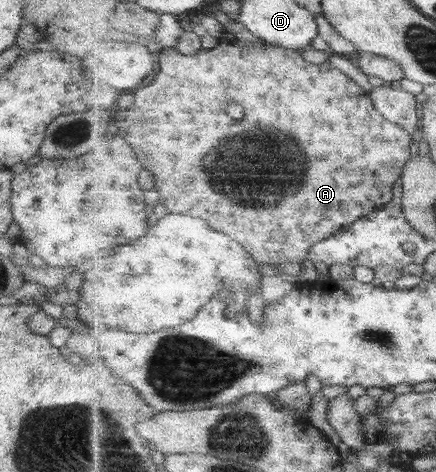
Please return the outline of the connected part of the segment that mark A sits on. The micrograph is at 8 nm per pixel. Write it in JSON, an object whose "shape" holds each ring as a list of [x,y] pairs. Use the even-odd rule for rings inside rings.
{"shape":[[[237,18],[231,19],[228,28],[224,28],[223,34],[219,38],[219,43],[216,47],[211,49],[201,49],[195,54],[190,55],[183,54],[176,48],[164,47],[160,51],[158,64],[160,66],[160,71],[156,74],[156,77],[152,83],[145,86],[145,88],[138,88],[137,90],[133,91],[125,100],[119,100],[114,103],[113,125],[119,128],[116,134],[121,135],[135,149],[137,156],[139,156],[139,160],[143,162],[144,169],[148,170],[155,176],[154,189],[160,194],[160,204],[164,205],[169,213],[188,214],[189,216],[195,218],[205,219],[205,222],[207,222],[214,230],[221,230],[221,233],[225,232],[225,234],[229,234],[229,238],[233,238],[233,240],[239,242],[257,263],[280,267],[284,263],[303,263],[305,260],[309,259],[309,252],[314,245],[324,242],[327,240],[327,238],[333,237],[336,233],[341,233],[342,231],[348,230],[351,225],[353,225],[356,221],[360,221],[360,218],[367,216],[369,212],[373,212],[373,210],[377,210],[384,205],[388,205],[393,200],[395,195],[395,188],[393,188],[393,186],[395,186],[395,182],[400,180],[404,166],[408,164],[408,159],[411,159],[411,152],[409,152],[409,150],[411,150],[411,135],[402,126],[399,126],[397,123],[386,119],[384,115],[382,115],[380,111],[376,109],[370,92],[365,92],[365,90],[363,90],[363,88],[359,86],[355,80],[351,80],[347,74],[343,74],[341,70],[337,70],[337,68],[335,68],[333,64],[330,64],[329,61],[316,65],[307,62],[301,51],[267,44],[267,42],[263,42],[261,38],[257,38],[257,36],[253,34],[253,31],[249,30],[239,20],[239,18]],[[234,102],[237,104],[243,104],[243,106],[245,106],[245,118],[243,118],[243,120],[235,120],[235,118],[228,113],[228,106],[231,106],[234,104]]]}

